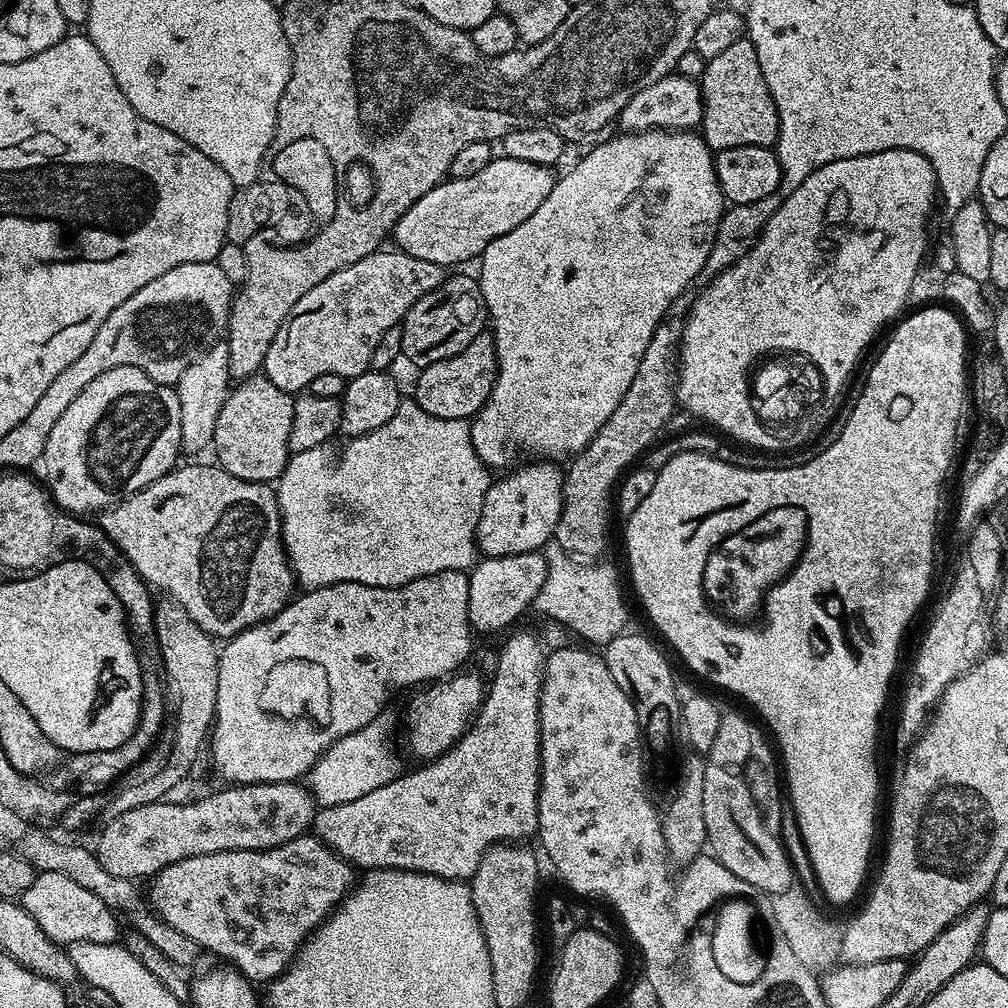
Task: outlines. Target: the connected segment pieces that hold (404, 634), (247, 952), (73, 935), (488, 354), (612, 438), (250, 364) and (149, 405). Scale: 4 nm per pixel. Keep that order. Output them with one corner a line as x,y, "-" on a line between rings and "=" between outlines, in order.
446,570
426,578
417,578
397,588
371,588
358,582
338,582
330,586
322,586
305,591
304,596
297,595
277,616
239,632
227,641
228,644
219,649
218,655
218,702
216,718
210,729
210,746
212,742
212,760
220,771
220,776
229,785
234,784
269,784
283,780
299,781
307,777
308,772
316,765
318,758
334,742
345,736
362,730
371,720
385,711
388,699
395,688
412,688
438,682
457,671
456,668
472,652
473,629
468,622
467,607
469,605
470,586
467,571
455,572
=
305,834
294,838
290,842
286,842
277,848
267,848
261,852
251,852
250,850
238,850
237,852
215,852
214,854
202,854
201,856
191,856
177,864
166,866
162,871
151,877
152,884
146,888
147,901
153,912
160,919
165,920
170,926
174,926
178,930
182,930
182,934
186,934
186,938
190,938
201,949
213,952
216,956
222,956
231,967
248,977
253,982
271,982
288,969
305,940
316,931
319,924
324,923
332,914
332,909
340,905
344,901
345,896
352,891
354,887
354,879
352,880
353,865
344,860
332,848
325,846
315,834
=
41,872
36,875
34,882
30,882
30,890
26,890
22,897
24,908
42,926
46,938
55,944
67,946
78,942
113,943
116,936
117,913
108,908
106,902
91,893
85,887
68,878
66,874
=
491,331
481,332
474,338
474,342
470,342
470,346
466,346
466,350
462,350
456,356
447,356
445,360
423,365
419,372
414,399
418,406
422,406
422,410
426,410
426,414
434,414
434,418
471,421
472,417
483,408
496,381
496,347
492,341
=
665,319
654,330
654,338
650,338
650,346
646,346
646,354
642,354
642,362
638,362
638,374
634,374
630,390
626,390
622,402
618,402
618,410
606,418
602,430
598,430
592,441
567,465
568,472
566,468
562,480
564,501
554,540
573,557
599,557
596,555
604,548
608,523
614,517
614,493
622,477
661,439
660,431
667,426
672,408
677,407
674,377
682,324
679,319
672,319
=
255,236
242,245
246,254
248,273
246,282
239,285
238,291
235,293
232,309
228,315
226,333
226,343
230,354
228,369
233,381
236,382
247,380
249,376
257,375
263,369
266,353
270,351
270,342
274,342
274,334
278,334
278,330
282,330
282,322
286,322
286,318
292,307
297,304
298,298
302,298
309,290
314,290
314,286
318,286
318,282
326,282
326,272
336,266
336,264
318,264
316,258
308,258
304,252
283,252
279,242
272,241
271,244
270,241
264,239
=
134,366
106,370
74,398
54,430
50,430
42,461
42,469
48,475
46,487
61,508
73,514
99,514
173,471
178,464
176,459
182,456
181,438
182,410
178,410
175,387
154,382
154,378

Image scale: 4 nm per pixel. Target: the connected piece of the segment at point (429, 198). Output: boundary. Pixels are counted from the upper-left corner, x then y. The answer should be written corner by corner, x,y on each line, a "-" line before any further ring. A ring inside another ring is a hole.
501,155
494,158
478,174
457,176
445,179
443,184
434,186
402,218
398,218
394,229
395,247
401,252
410,254
410,258
422,258
426,262
434,262
441,266
448,264
464,264
467,260
475,261
486,245
494,242
494,238
502,238
502,234
510,234
514,226
522,226
542,202
546,202
546,194
556,185
557,173
549,166
538,166
534,162
518,162
518,158
506,158

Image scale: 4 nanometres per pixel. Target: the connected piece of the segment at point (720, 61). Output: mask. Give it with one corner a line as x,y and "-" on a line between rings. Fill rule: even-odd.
742,38
734,42
734,46
726,46
722,54
707,61
698,83
704,103
704,116
700,119
699,127
713,153
734,146
772,148
775,145
780,133
778,110
774,106
774,98
770,98
766,78
762,78
758,54
749,40

